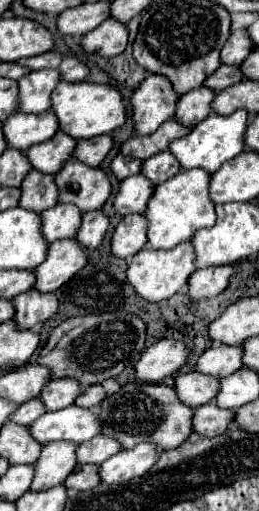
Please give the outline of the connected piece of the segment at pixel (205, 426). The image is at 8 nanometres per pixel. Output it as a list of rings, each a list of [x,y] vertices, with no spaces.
[[[215,402],[203,404],[199,408],[195,408],[195,416],[193,416],[193,430],[199,432],[201,436],[217,436],[223,434],[229,424],[233,422],[235,412],[233,410],[219,410],[219,406]]]

